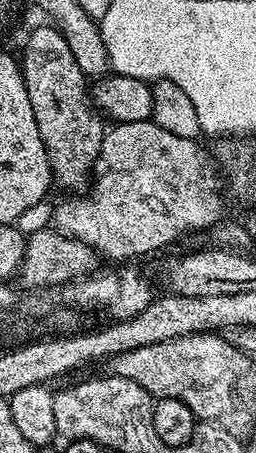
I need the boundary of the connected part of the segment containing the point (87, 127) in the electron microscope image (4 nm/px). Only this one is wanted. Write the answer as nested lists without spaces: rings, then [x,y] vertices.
[[[53,24],[38,25],[26,37],[20,53],[20,68],[24,87],[28,87],[28,103],[32,103],[32,115],[36,119],[36,127],[40,131],[40,139],[46,148],[46,157],[50,160],[50,172],[53,180],[62,185],[78,185],[91,176],[94,161],[98,158],[100,143],[104,136],[103,118],[91,104],[92,97],[86,94],[88,79],[80,71],[72,51],[68,51],[68,43]]]

